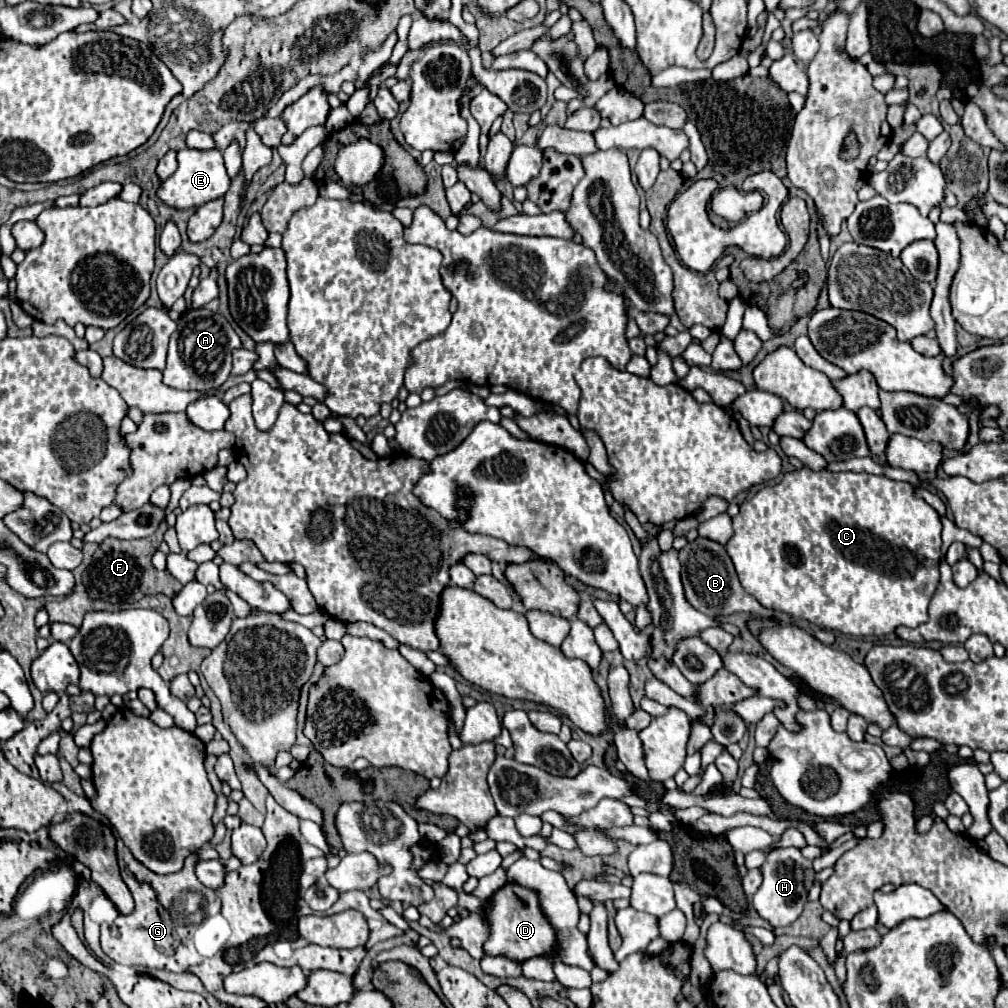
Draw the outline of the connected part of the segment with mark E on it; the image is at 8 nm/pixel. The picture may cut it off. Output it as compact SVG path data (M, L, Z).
M182 149L178 151L178 169L172 177L168 177L156 191L156 197L172 207L172 209L190 209L190 207L200 207L212 199L224 197L224 193L230 187L230 177L226 175L224 159L220 149L212 151L198 151L198 149Z

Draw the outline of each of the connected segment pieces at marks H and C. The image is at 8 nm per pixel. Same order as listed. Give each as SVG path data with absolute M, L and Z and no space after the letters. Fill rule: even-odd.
M796 847L774 849L768 853L766 863L762 865L762 875L764 875L764 881L752 899L752 907L772 927L786 927L786 925L794 923L802 913L810 887L814 885L816 873L812 869L812 861L804 859L800 855L800 849L796 849Z
M802 467L790 473L784 473L782 481L776 485L766 485L762 487L752 499L740 505L740 513L732 519L734 521L734 535L726 543L726 551L736 567L738 579L746 593L750 593L760 605L774 609L778 613L788 615L790 619L798 621L810 621L822 629L830 631L840 631L844 635L856 635L856 637L866 637L866 635L888 635L892 633L898 625L904 627L918 627L920 623L926 621L928 615L928 603L930 597L936 591L940 573L938 573L938 557L940 557L940 531L942 523L938 513L922 499L914 495L916 487L906 481L896 481L886 475L868 475L868 473L830 473L826 469L822 471L812 471L810 467Z

